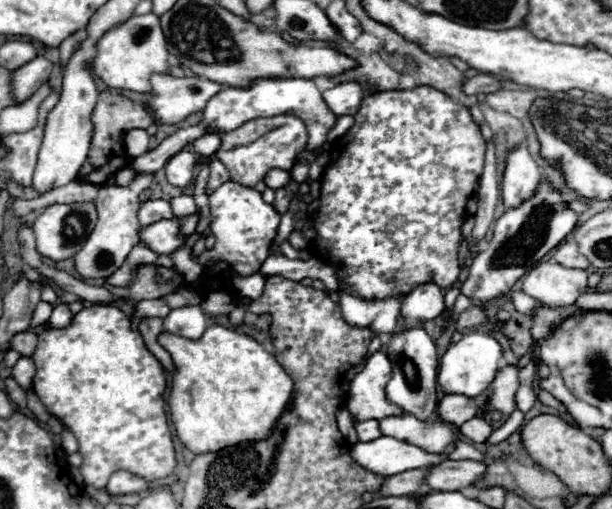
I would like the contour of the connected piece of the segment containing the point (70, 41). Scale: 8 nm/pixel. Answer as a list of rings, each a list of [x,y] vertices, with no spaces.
[[[72,33],[68,39],[64,39],[60,43],[60,63],[62,63],[62,67],[68,63],[68,59],[70,59],[70,55],[72,55],[72,51],[74,51],[74,47],[76,47],[78,41],[80,41],[80,35]]]

